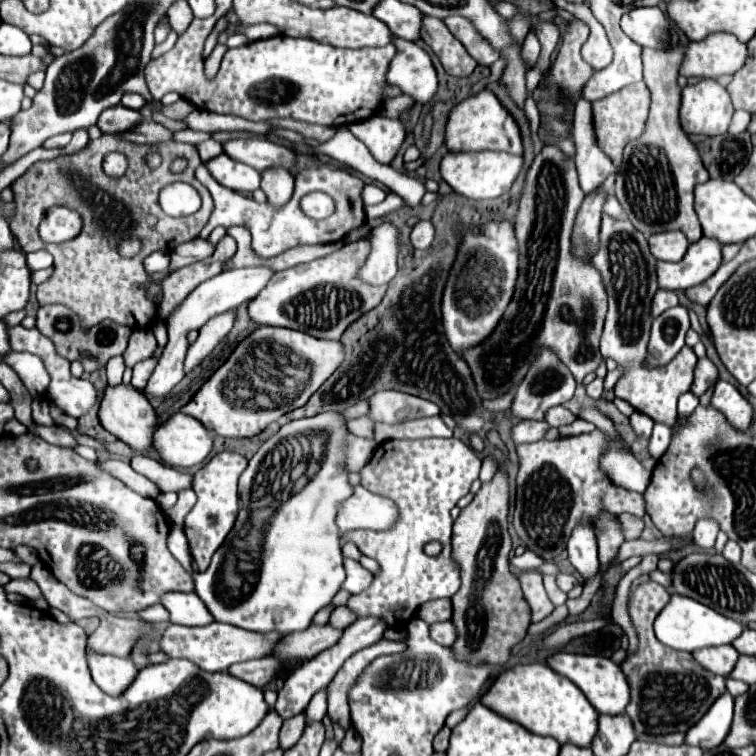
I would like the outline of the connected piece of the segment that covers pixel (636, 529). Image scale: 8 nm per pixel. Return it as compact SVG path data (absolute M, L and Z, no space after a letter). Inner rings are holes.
M622 514L622 516L618 516L618 522L622 526L624 540L636 540L636 538L640 538L640 534L644 530L644 522L640 518L632 518L630 514Z

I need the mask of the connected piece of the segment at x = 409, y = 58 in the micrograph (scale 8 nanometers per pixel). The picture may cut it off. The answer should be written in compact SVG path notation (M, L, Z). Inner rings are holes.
M396 38L394 44L400 54L396 54L392 60L388 82L392 86L398 86L402 94L412 96L416 104L424 106L432 102L438 92L438 76L428 52L404 38Z

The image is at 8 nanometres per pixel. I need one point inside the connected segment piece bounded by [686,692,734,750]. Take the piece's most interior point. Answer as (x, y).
(711, 731)

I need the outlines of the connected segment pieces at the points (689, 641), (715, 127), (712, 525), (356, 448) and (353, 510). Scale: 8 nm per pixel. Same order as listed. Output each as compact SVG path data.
M672 594L668 606L664 606L664 610L658 614L656 622L654 622L654 632L656 638L664 644L670 646L674 650L686 650L686 652L694 652L700 648L708 648L708 646L722 646L722 644L732 644L744 630L746 626L738 620L732 620L728 616L718 614L716 610L692 600L692 598L684 598L678 594Z
M700 80L682 90L680 124L686 134L720 136L726 134L734 116L728 90L716 80Z
M700 518L694 528L694 544L698 544L704 550L710 550L716 542L718 530L720 530L720 526L714 518Z
M346 434L346 444L344 444L344 462L348 472L358 472L360 468L364 468L370 460L372 454L376 450L378 442L374 438L360 438L356 434Z
M354 486L354 494L346 498L336 516L340 534L366 528L366 530L386 530L396 522L396 504L384 496L376 496L362 486Z

